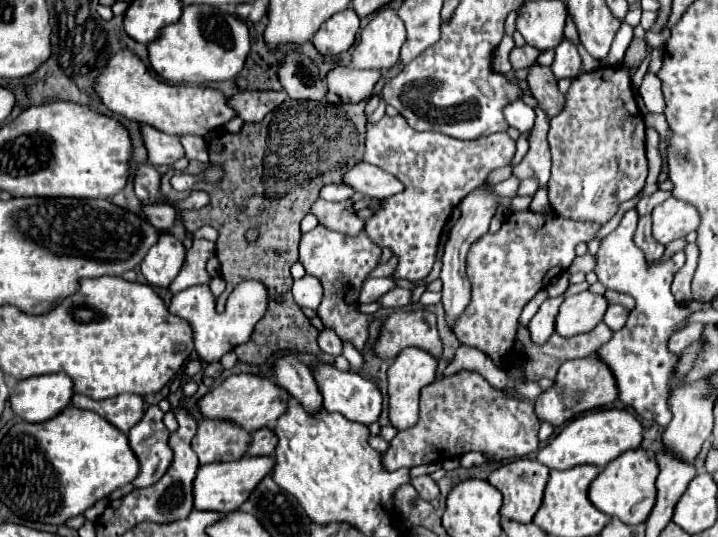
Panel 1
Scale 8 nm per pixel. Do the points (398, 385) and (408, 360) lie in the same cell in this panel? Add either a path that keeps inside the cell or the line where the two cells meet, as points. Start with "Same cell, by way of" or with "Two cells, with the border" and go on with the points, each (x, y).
Same cell, by way of (400, 373)

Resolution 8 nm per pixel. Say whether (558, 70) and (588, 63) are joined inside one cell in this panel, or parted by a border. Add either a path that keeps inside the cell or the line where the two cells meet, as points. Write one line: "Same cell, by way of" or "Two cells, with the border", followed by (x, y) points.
Two cells, with the border (576, 41), (580, 57), (582, 59), (581, 73)

